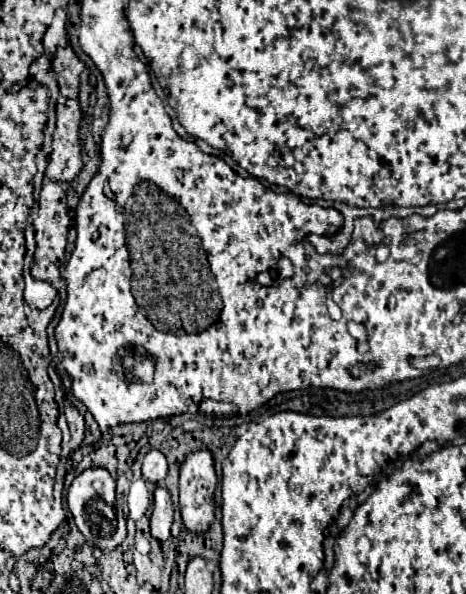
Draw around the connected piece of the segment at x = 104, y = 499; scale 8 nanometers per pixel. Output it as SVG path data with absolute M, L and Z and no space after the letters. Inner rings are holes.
M87 469L77 475L67 493L67 505L81 535L101 551L113 551L127 537L125 515L115 505L115 481L107 469Z

